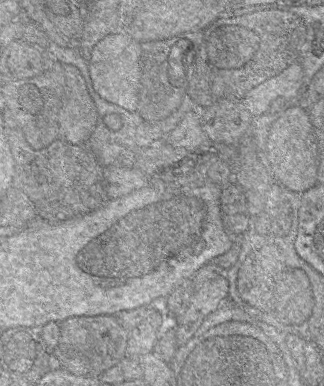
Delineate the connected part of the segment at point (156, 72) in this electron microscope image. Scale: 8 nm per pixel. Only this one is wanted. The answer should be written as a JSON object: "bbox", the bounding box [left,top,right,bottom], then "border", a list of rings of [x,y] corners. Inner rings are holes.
{"bbox":[137,30,203,122],"border":[[[203,30],[181,33],[164,40],[141,43],[141,80],[137,113],[147,122],[158,122],[170,116],[179,108],[183,96],[187,92],[188,56],[185,57],[185,66],[183,66],[186,74],[185,82],[179,87],[174,87],[170,84],[168,77],[168,57],[172,46],[179,39],[184,39],[190,44],[190,48],[186,51],[191,53],[191,64],[193,64],[197,49],[203,39]]]}

